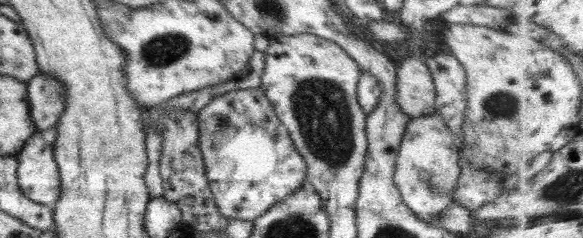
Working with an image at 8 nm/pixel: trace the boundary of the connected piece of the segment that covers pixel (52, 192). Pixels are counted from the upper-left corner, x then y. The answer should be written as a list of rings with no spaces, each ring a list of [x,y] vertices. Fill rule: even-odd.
[[[34,134],[17,152],[16,177],[24,196],[37,204],[51,207],[60,195],[59,166],[53,157],[53,148],[40,134]]]

